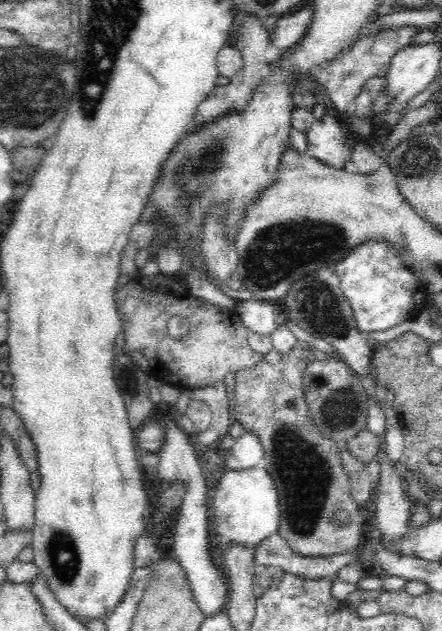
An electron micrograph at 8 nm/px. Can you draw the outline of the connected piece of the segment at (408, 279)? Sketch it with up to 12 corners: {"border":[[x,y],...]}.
{"border":[[387,240],[357,244],[333,268],[357,328],[410,319],[423,284]]}

